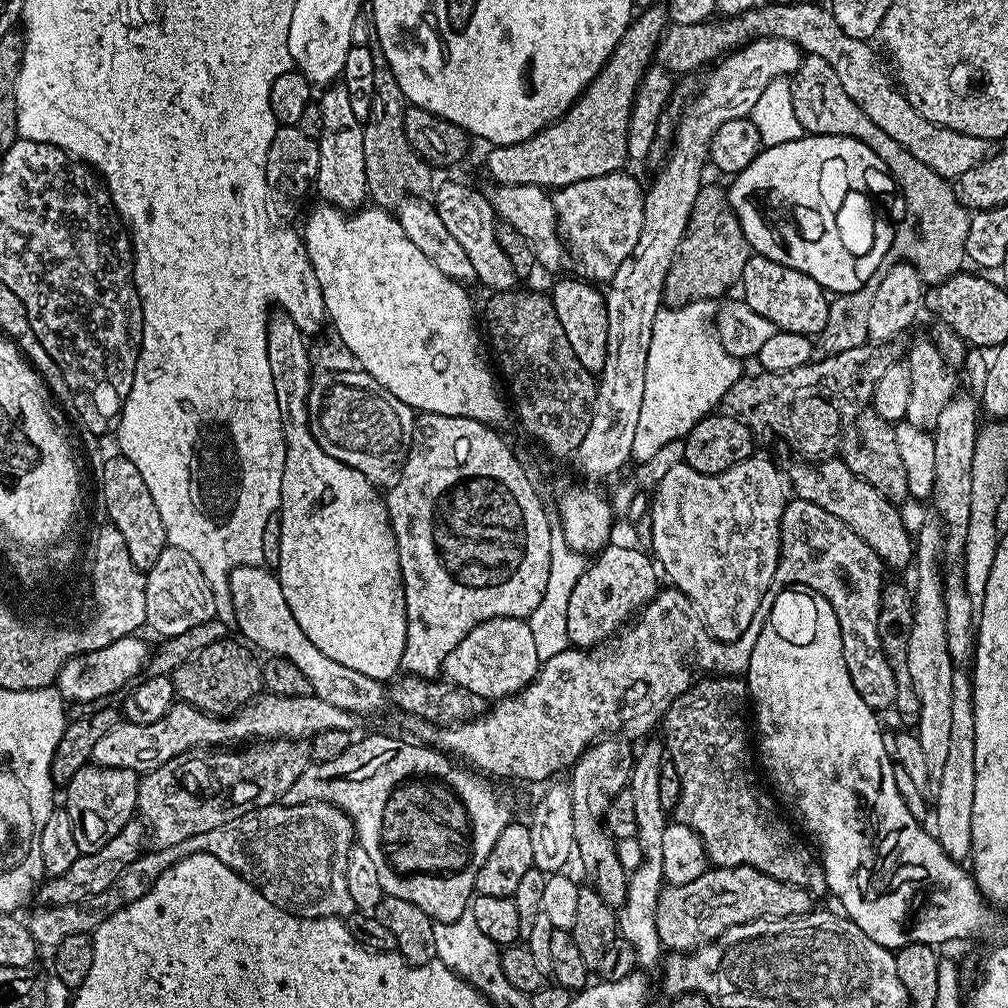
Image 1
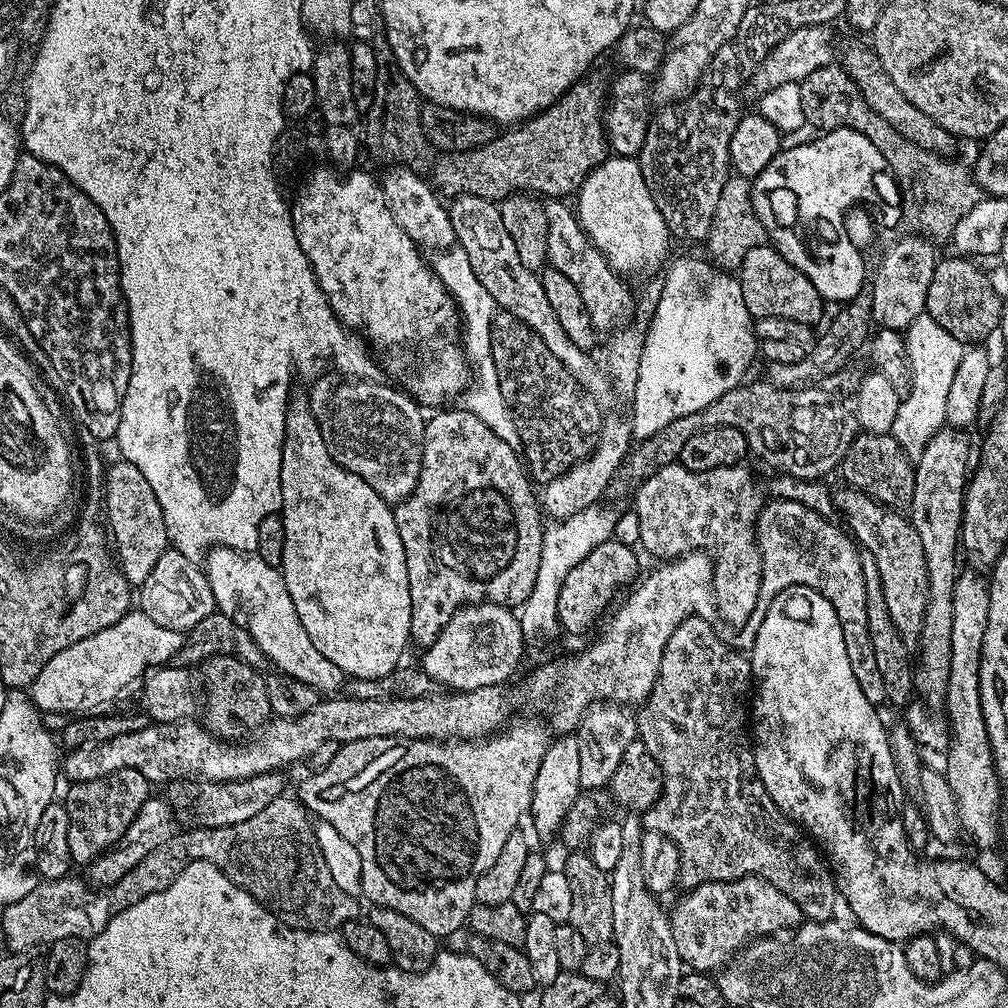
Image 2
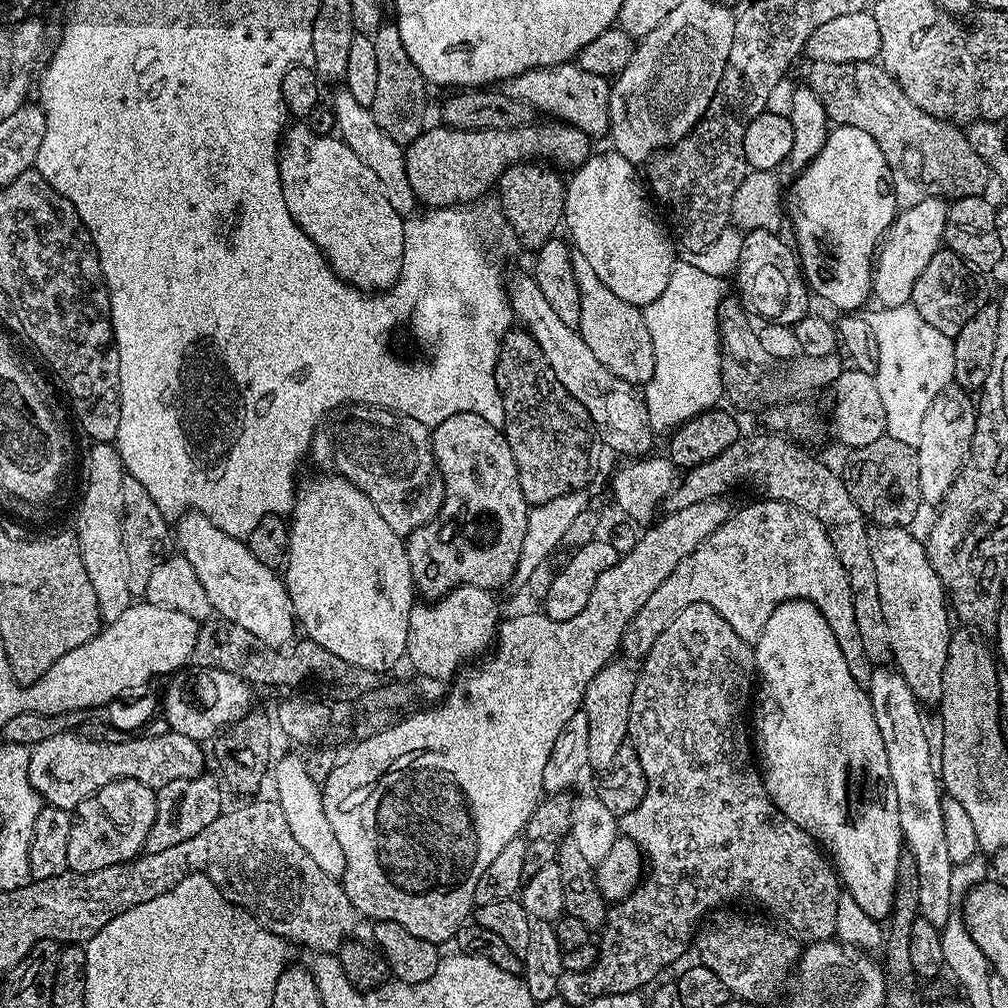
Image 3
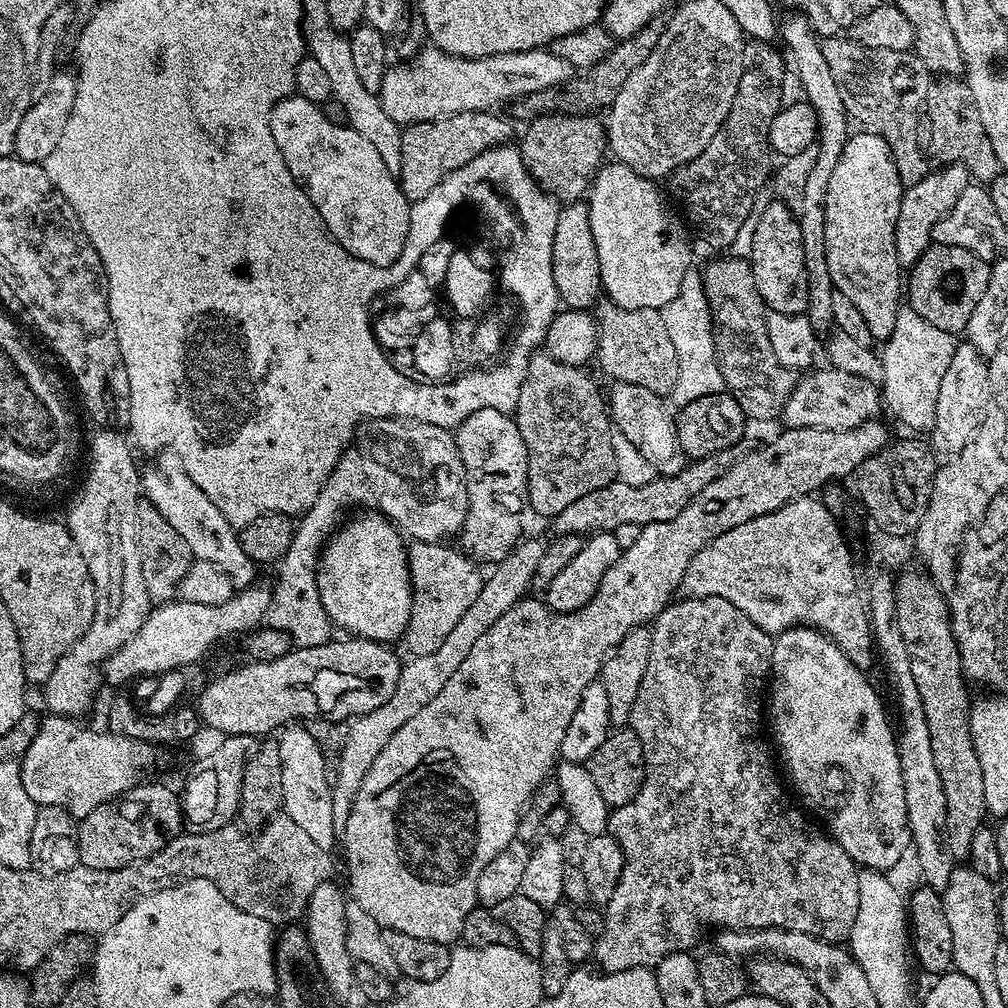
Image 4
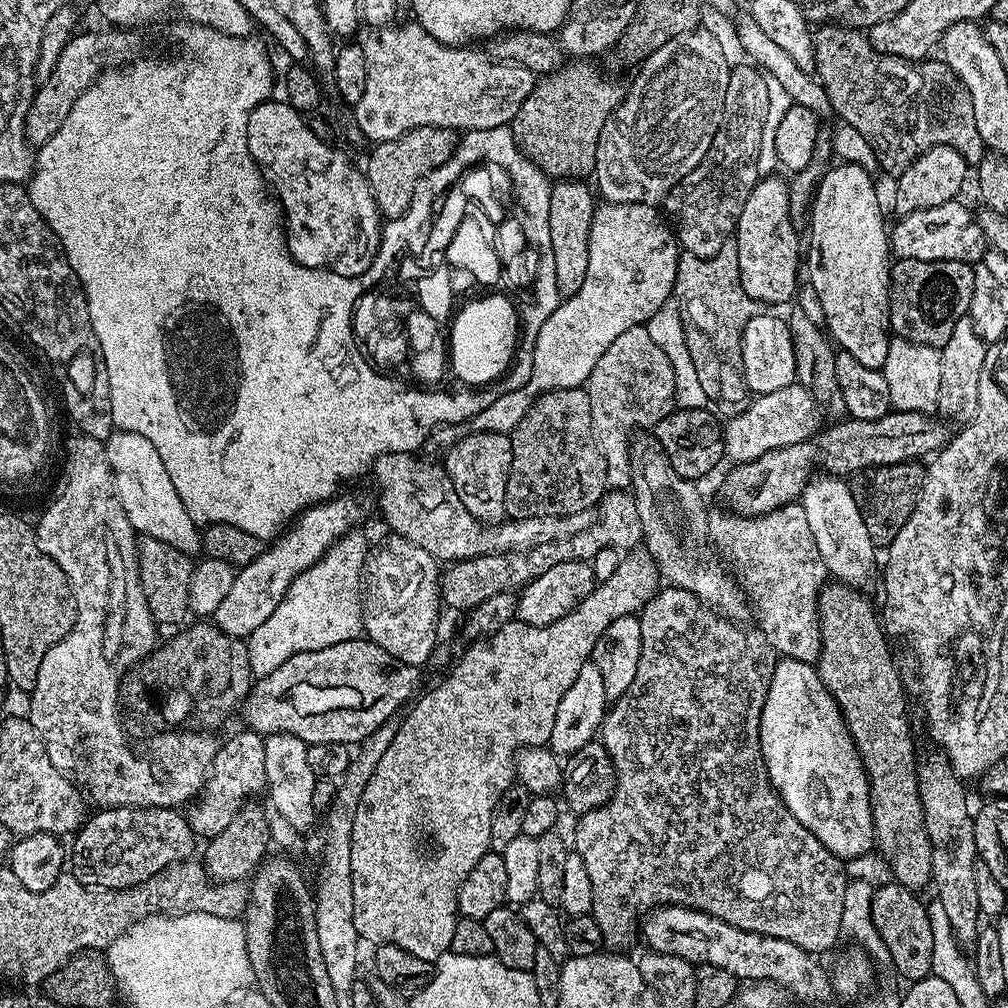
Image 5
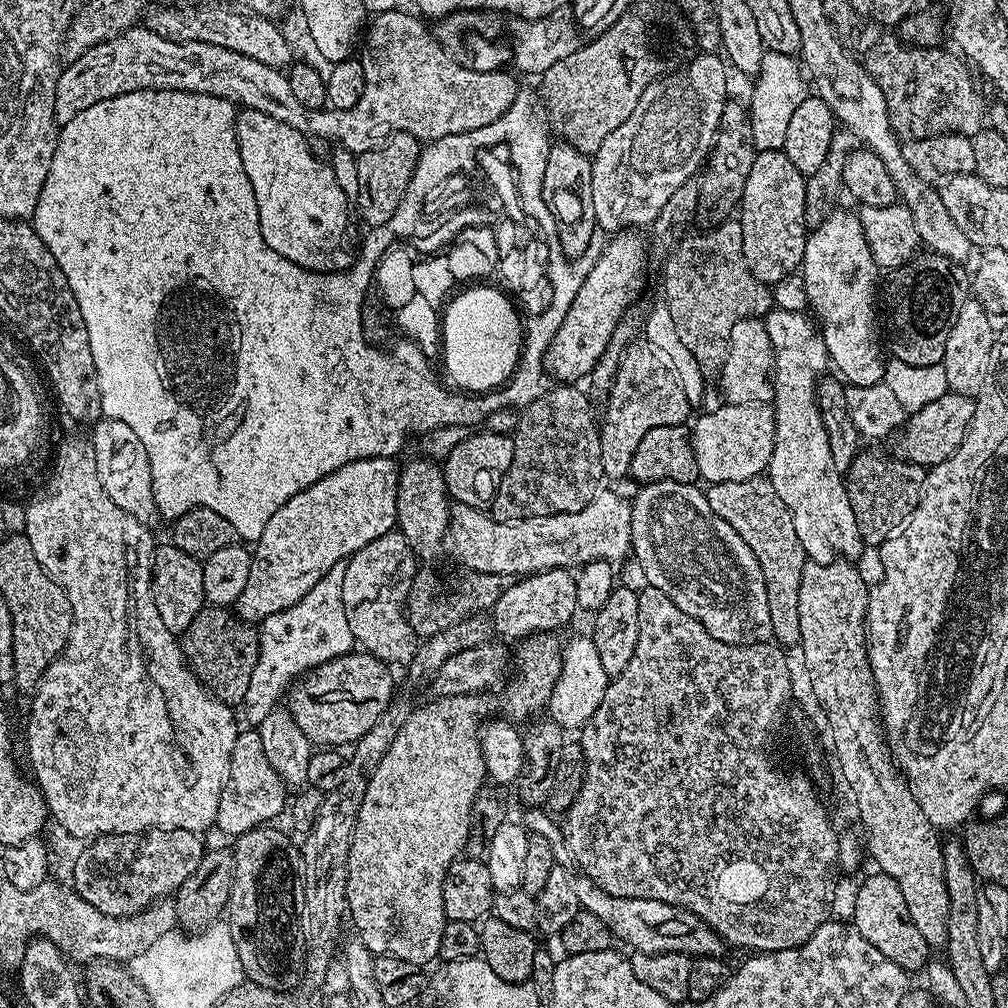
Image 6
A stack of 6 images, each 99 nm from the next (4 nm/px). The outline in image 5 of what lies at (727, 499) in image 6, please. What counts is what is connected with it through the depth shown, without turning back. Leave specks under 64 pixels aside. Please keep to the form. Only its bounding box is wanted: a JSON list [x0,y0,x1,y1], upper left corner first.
[708,502,829,665]

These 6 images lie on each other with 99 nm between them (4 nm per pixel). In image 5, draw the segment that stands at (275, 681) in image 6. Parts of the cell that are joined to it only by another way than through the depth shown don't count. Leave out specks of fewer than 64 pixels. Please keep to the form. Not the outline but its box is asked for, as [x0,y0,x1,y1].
[246,528,370,677]

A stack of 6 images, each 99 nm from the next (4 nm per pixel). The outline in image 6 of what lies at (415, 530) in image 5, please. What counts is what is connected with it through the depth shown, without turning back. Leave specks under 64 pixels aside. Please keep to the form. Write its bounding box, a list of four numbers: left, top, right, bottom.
[448,491,632,578]

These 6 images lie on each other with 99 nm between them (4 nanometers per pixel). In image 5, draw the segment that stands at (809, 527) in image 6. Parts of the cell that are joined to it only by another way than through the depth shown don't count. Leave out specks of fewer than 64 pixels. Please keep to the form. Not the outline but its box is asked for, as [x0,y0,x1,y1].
[798,474,878,590]

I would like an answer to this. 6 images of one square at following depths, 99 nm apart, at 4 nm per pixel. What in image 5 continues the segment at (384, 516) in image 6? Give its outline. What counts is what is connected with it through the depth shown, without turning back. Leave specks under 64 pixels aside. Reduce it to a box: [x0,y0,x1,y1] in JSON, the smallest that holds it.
[212,492,374,639]

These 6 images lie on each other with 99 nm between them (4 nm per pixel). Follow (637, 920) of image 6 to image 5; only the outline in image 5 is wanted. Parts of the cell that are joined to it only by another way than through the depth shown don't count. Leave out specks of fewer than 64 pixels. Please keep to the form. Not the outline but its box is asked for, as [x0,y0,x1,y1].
[640,904,830,1006]

